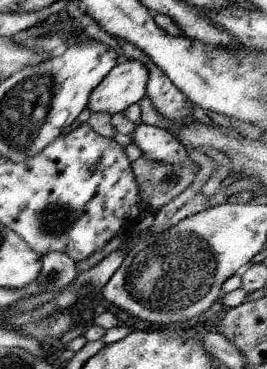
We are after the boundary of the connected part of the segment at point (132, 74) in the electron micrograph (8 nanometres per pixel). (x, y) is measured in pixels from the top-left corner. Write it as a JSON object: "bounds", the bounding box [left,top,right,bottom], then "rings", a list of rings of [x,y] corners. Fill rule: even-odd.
{"bounds":[86,61,148,117],"rings":[[[122,61],[92,89],[86,109],[92,115],[104,113],[112,117],[114,113],[122,113],[128,105],[146,97],[146,83],[148,69],[140,61]]]}

